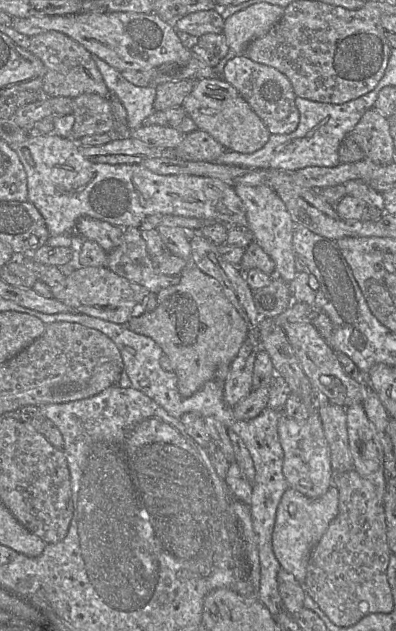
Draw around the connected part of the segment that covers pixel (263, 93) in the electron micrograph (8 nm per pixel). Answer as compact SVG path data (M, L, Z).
M238 54L225 64L223 79L238 91L243 99L250 105L252 110L263 121L271 134L290 134L297 129L300 117L299 111L295 105L296 95L288 77L279 70L254 62L245 54Z

